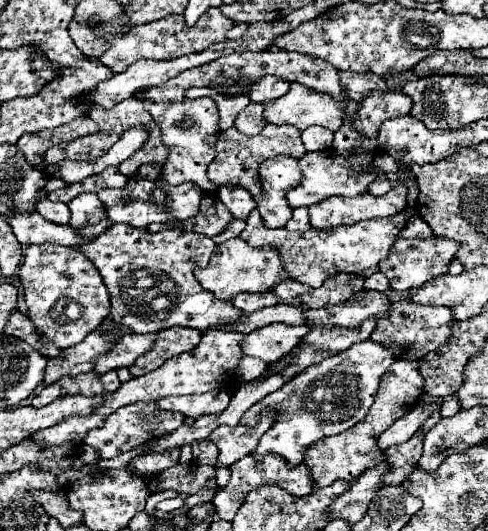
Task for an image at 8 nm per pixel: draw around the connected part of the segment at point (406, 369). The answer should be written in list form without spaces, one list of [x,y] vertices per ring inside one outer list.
[[[405,360],[393,362],[393,366],[381,376],[379,390],[375,394],[375,402],[369,408],[367,416],[359,424],[355,424],[353,428],[345,430],[343,434],[323,438],[305,450],[303,462],[309,464],[309,468],[311,468],[315,488],[329,486],[335,480],[351,482],[351,480],[359,478],[367,468],[381,464],[385,458],[383,458],[383,452],[377,448],[379,434],[385,428],[389,428],[397,418],[401,418],[403,414],[413,410],[413,406],[417,406],[421,394],[423,394],[423,376],[419,372],[417,362],[405,362]]]

